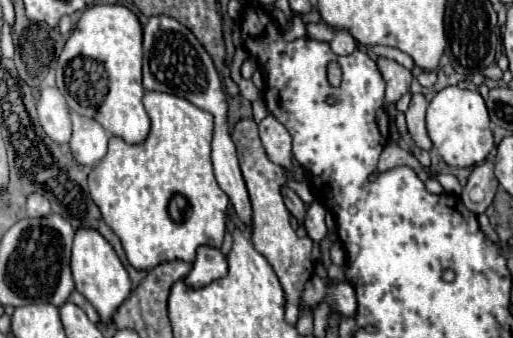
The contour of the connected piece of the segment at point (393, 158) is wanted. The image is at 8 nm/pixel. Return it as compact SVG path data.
M389 142L383 152L381 152L381 158L379 158L379 172L385 172L385 170L391 170L395 166L409 166L417 172L417 176L421 180L427 180L429 174L425 172L425 168L421 166L421 162L405 148L401 148L397 142Z

